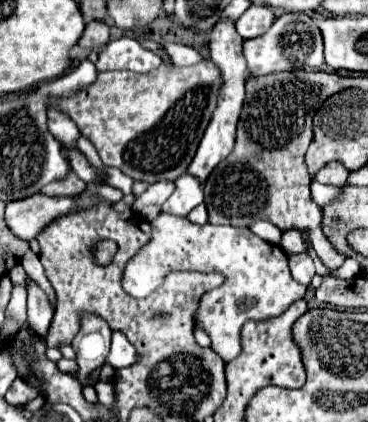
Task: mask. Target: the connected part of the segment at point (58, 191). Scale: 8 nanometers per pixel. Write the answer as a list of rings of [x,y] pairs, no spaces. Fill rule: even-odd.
[[[69,171],[63,179],[51,181],[51,183],[45,185],[39,193],[49,195],[49,197],[73,197],[73,199],[75,199],[75,197],[79,197],[83,191],[85,191],[85,183],[79,181],[79,177],[77,177],[73,171]]]

